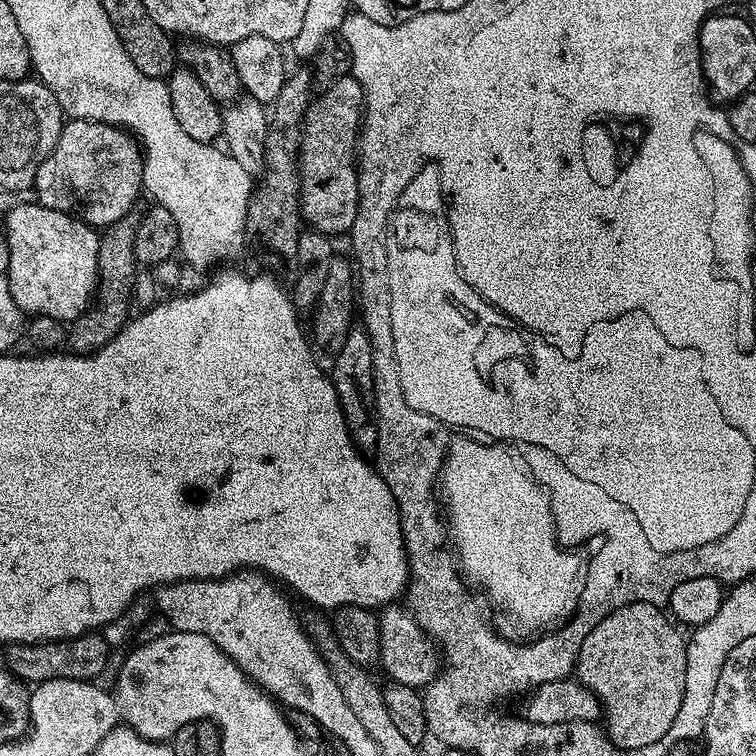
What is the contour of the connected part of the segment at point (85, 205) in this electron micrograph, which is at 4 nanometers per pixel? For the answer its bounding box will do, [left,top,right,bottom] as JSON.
[34,119,142,230]

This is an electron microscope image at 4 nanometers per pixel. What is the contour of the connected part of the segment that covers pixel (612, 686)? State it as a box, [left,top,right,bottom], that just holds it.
[575,600,688,750]

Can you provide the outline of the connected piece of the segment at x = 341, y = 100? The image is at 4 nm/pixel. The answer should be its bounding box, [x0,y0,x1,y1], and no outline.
[300,74,364,238]

